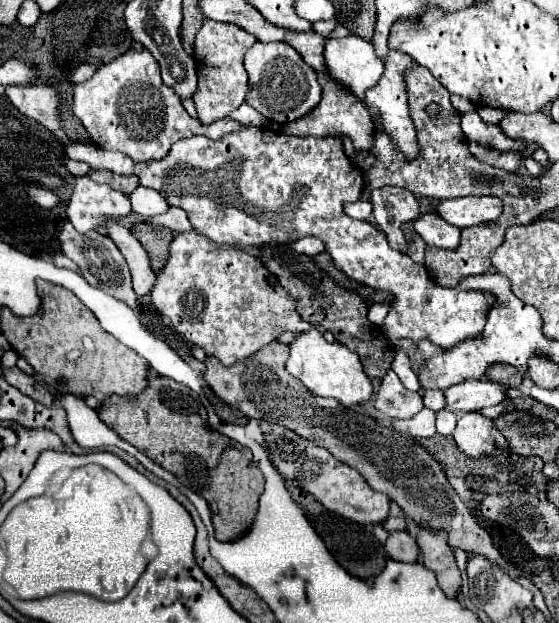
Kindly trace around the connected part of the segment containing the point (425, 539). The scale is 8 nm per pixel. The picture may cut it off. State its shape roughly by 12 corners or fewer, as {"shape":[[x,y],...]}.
{"shape":[[420,527],[424,567],[436,573],[446,597],[462,589],[454,551],[444,531]]}

